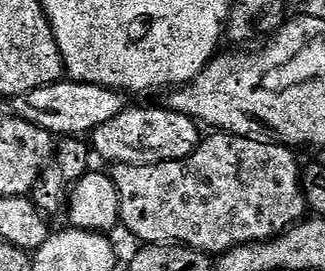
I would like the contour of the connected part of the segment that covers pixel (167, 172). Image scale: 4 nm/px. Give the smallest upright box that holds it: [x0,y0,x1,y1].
[110,131,306,255]

